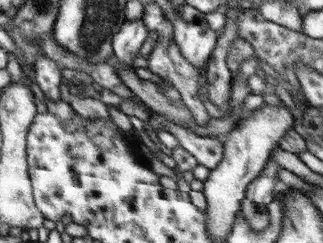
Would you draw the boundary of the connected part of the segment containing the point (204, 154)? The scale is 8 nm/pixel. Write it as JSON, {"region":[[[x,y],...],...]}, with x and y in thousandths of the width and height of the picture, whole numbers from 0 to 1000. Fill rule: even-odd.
{"region":[[[523,494],[508,506],[508,531],[554,576],[567,617],[585,621],[591,638],[604,642],[616,679],[656,700],[684,671],[693,597],[681,568],[619,564],[570,527],[567,514],[539,510]]]}

